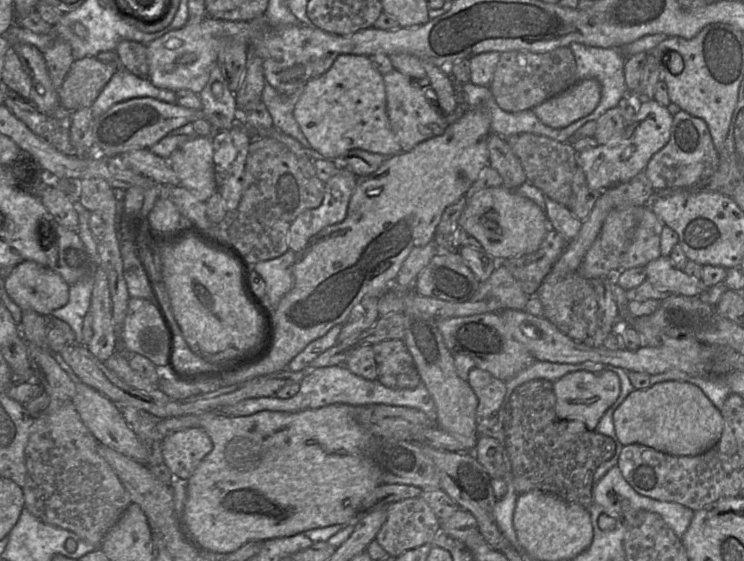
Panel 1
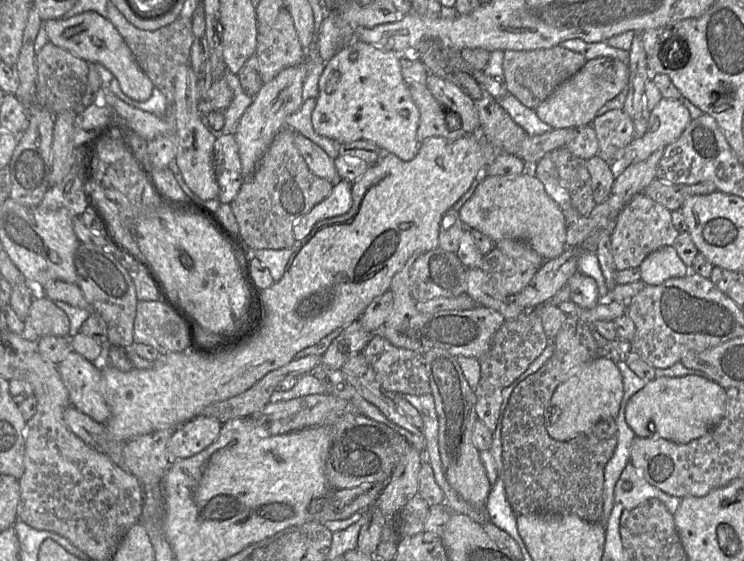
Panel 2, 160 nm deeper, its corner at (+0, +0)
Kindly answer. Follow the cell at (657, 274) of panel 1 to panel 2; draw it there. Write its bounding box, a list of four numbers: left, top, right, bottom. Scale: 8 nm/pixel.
[640,246,690,285]

